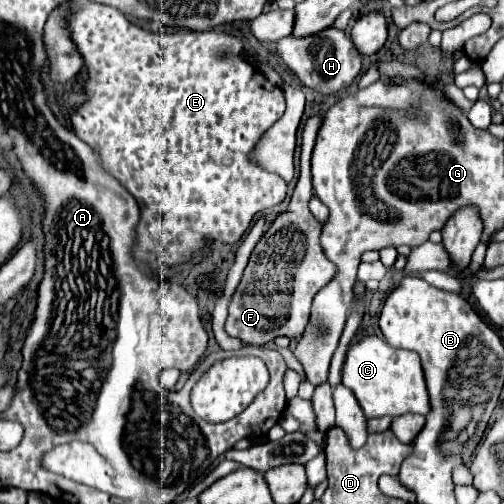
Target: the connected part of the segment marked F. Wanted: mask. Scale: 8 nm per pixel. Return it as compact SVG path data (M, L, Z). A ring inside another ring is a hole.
M321 116L307 120L303 128L301 150L301 176L297 180L289 210L277 216L271 228L255 246L245 274L229 302L229 316L225 330L231 338L239 338L247 346L263 346L277 336L301 338L311 314L313 296L335 276L337 266L323 256L319 246L321 224L309 212L309 198L313 196L311 184L311 152L321 126Z

